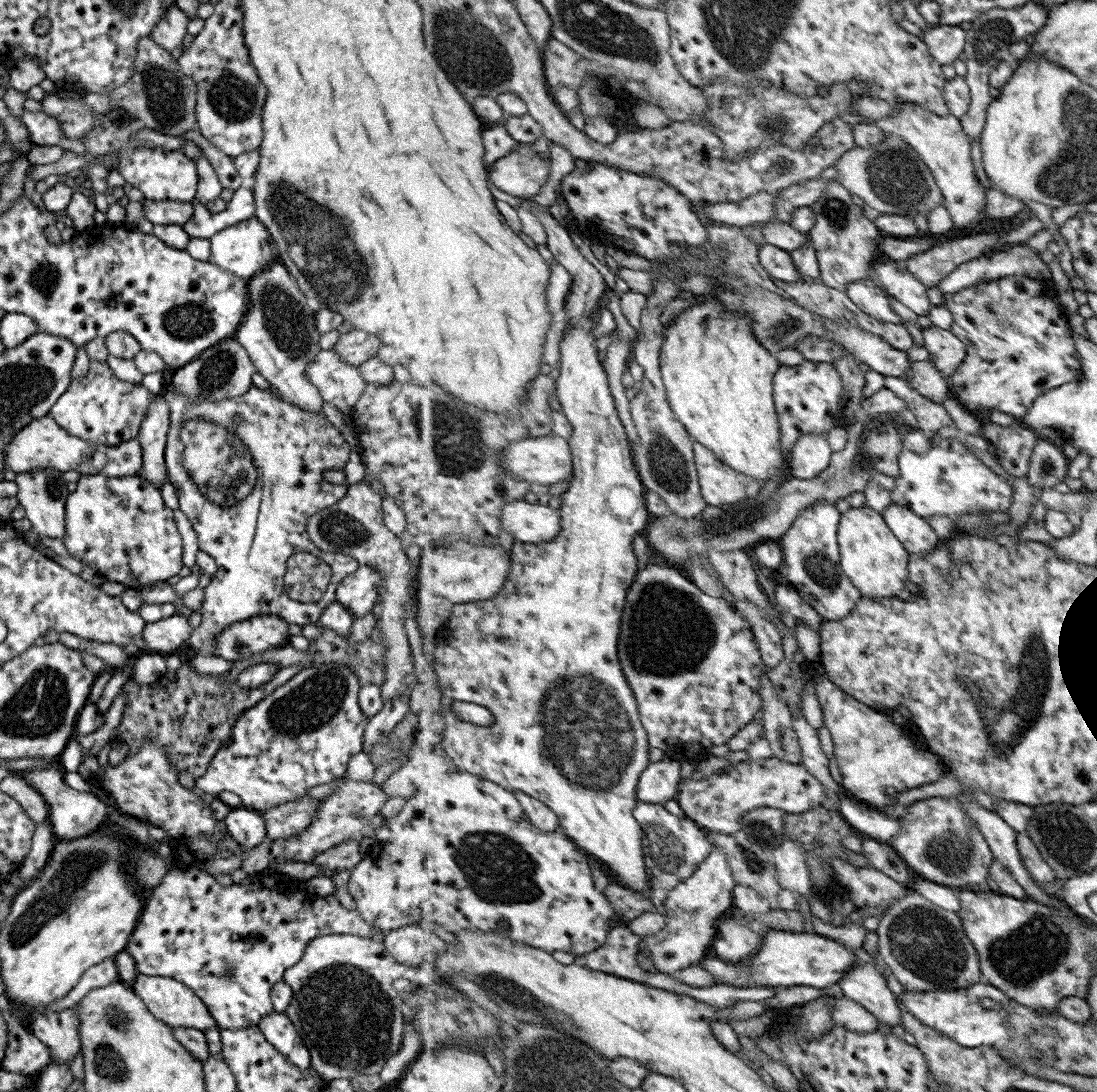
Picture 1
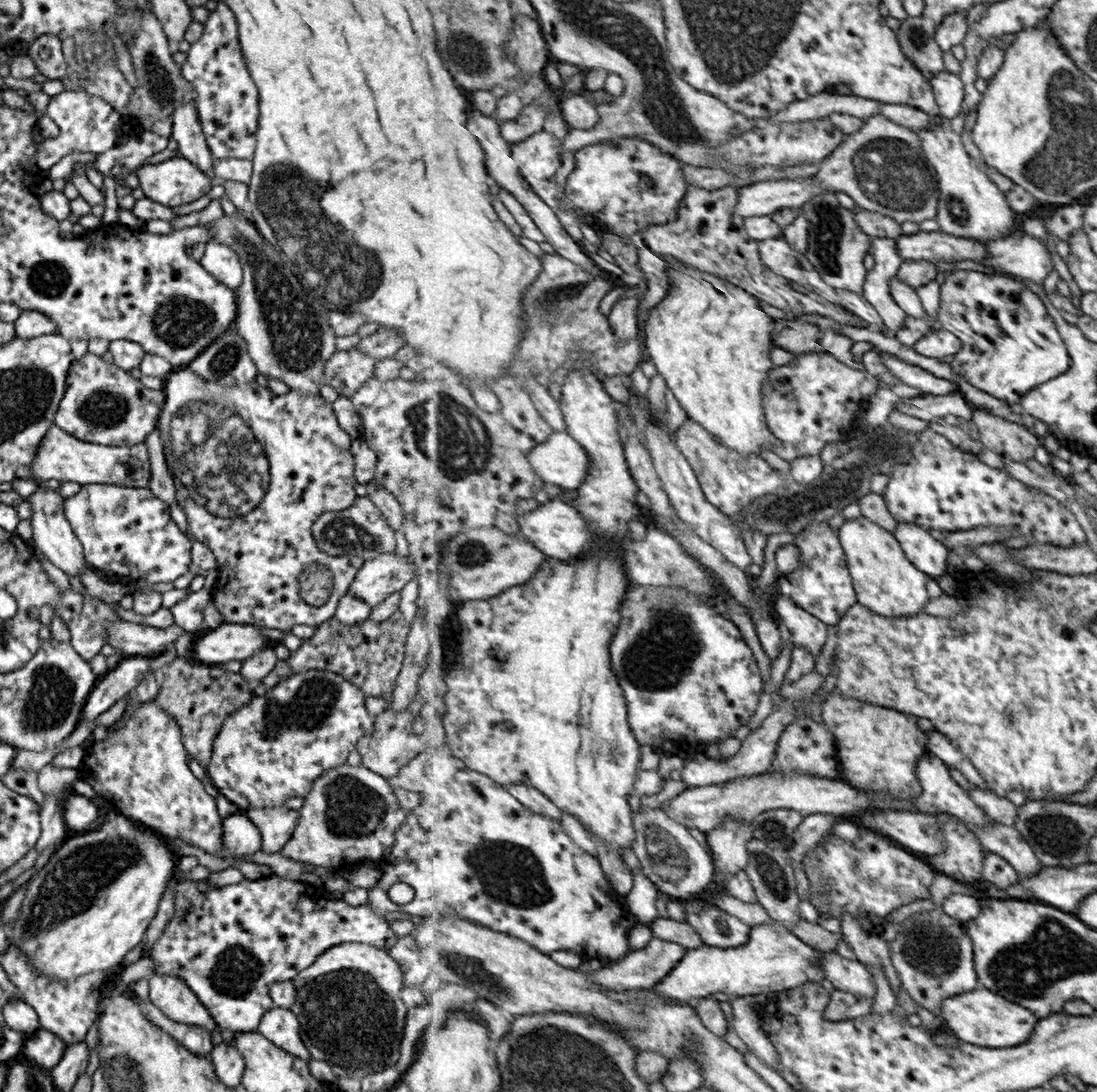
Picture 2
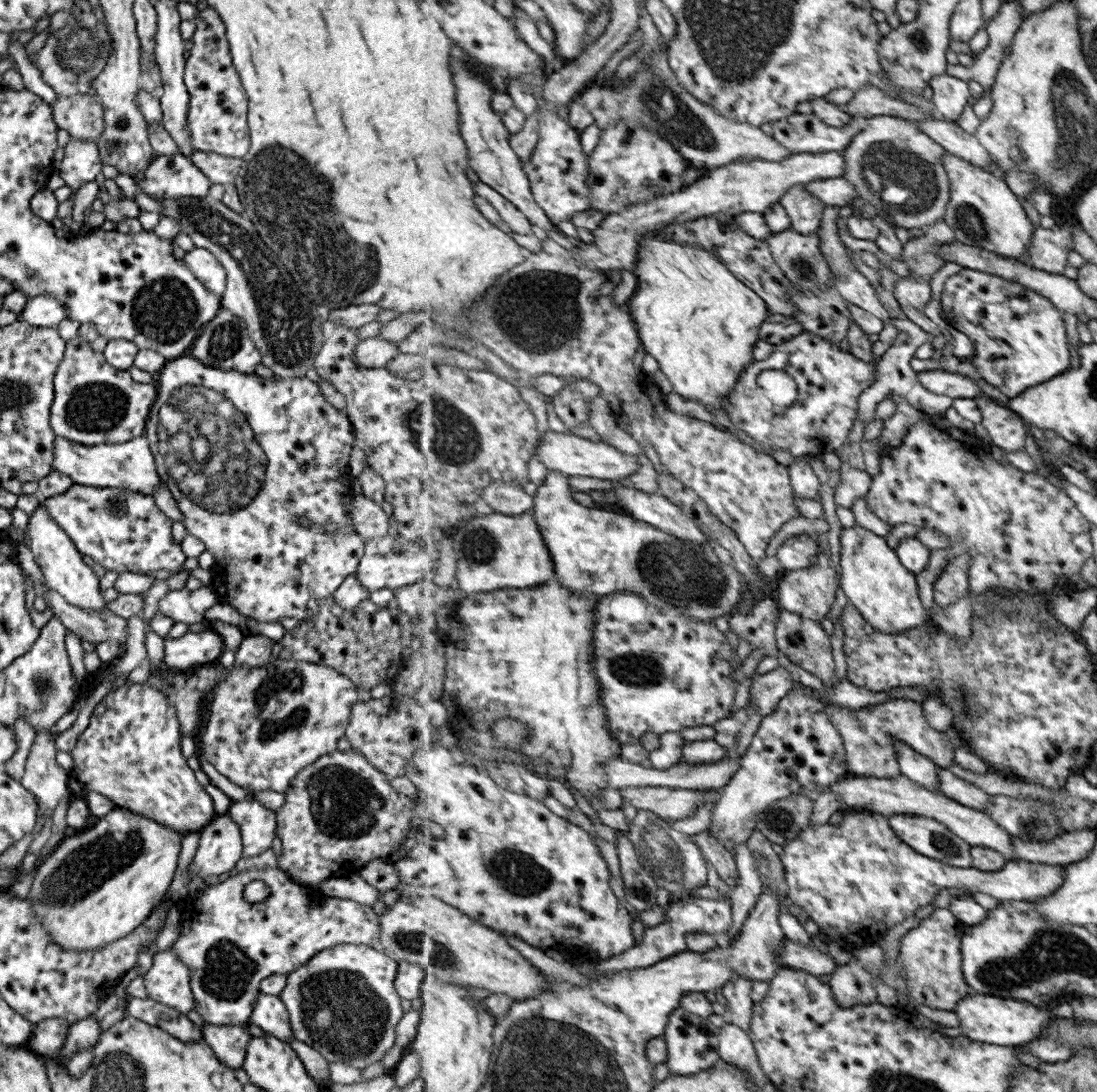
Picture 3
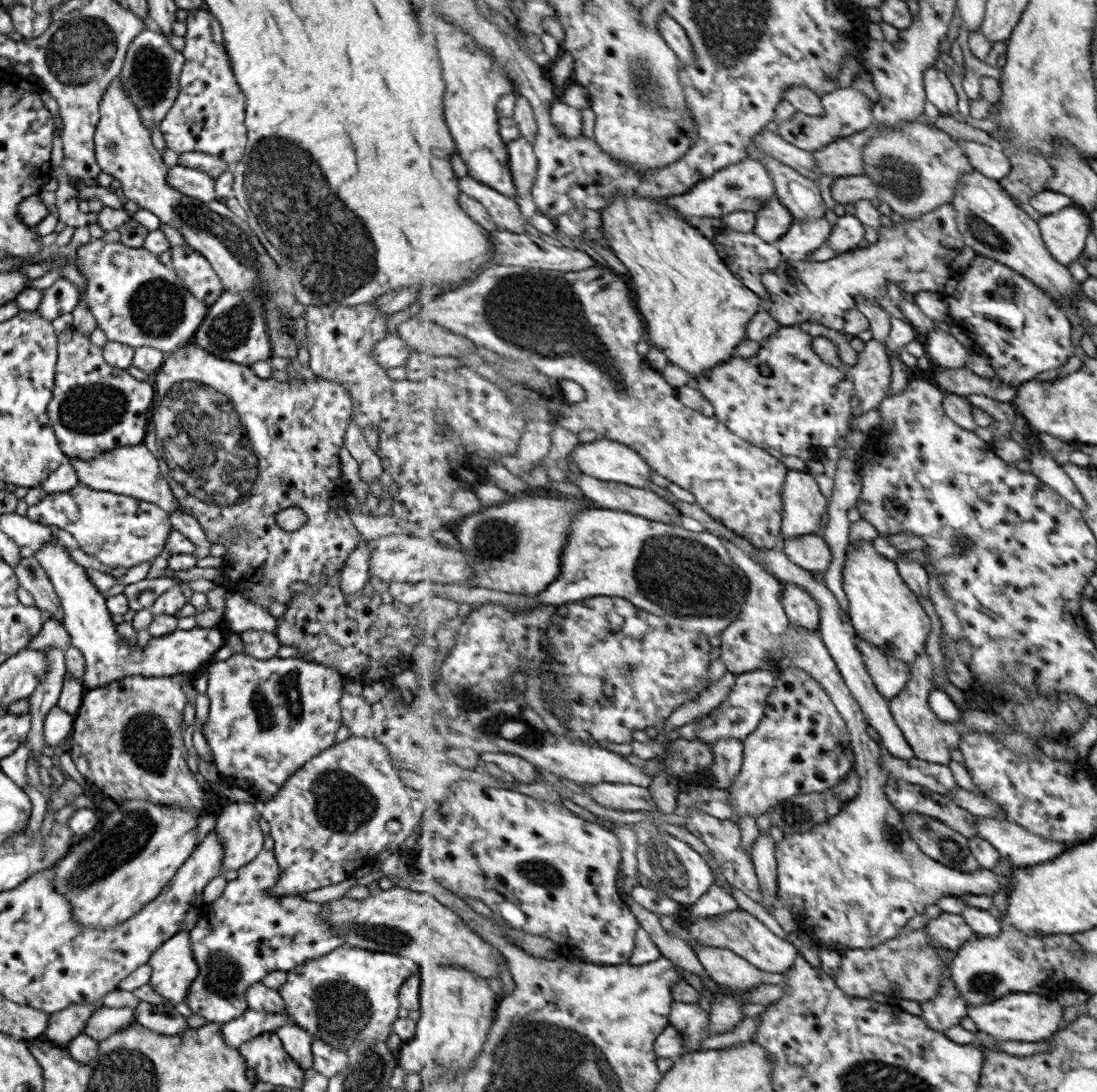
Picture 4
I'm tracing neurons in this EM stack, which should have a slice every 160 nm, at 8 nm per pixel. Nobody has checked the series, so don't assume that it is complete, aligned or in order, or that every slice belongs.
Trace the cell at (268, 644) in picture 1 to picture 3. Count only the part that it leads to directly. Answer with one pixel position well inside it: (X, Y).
(196, 649)

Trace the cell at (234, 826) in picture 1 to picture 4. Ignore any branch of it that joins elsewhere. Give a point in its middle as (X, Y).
(38, 957)

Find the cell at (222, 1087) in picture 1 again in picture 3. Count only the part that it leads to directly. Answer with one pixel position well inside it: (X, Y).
(227, 1042)

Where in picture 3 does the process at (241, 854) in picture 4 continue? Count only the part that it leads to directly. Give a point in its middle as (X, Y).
(257, 825)

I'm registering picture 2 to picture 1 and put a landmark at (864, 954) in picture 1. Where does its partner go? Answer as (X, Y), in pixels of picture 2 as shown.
(869, 957)

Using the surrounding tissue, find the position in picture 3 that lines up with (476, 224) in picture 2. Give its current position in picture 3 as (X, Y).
(471, 221)

